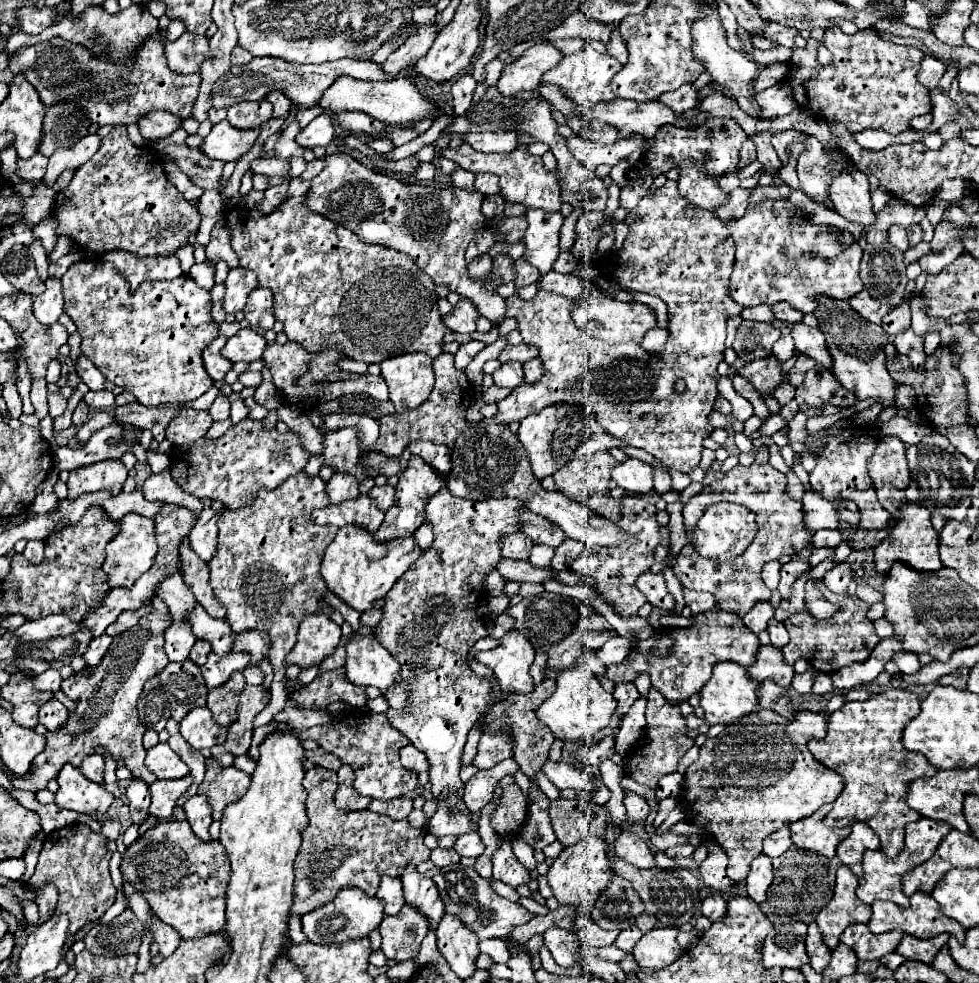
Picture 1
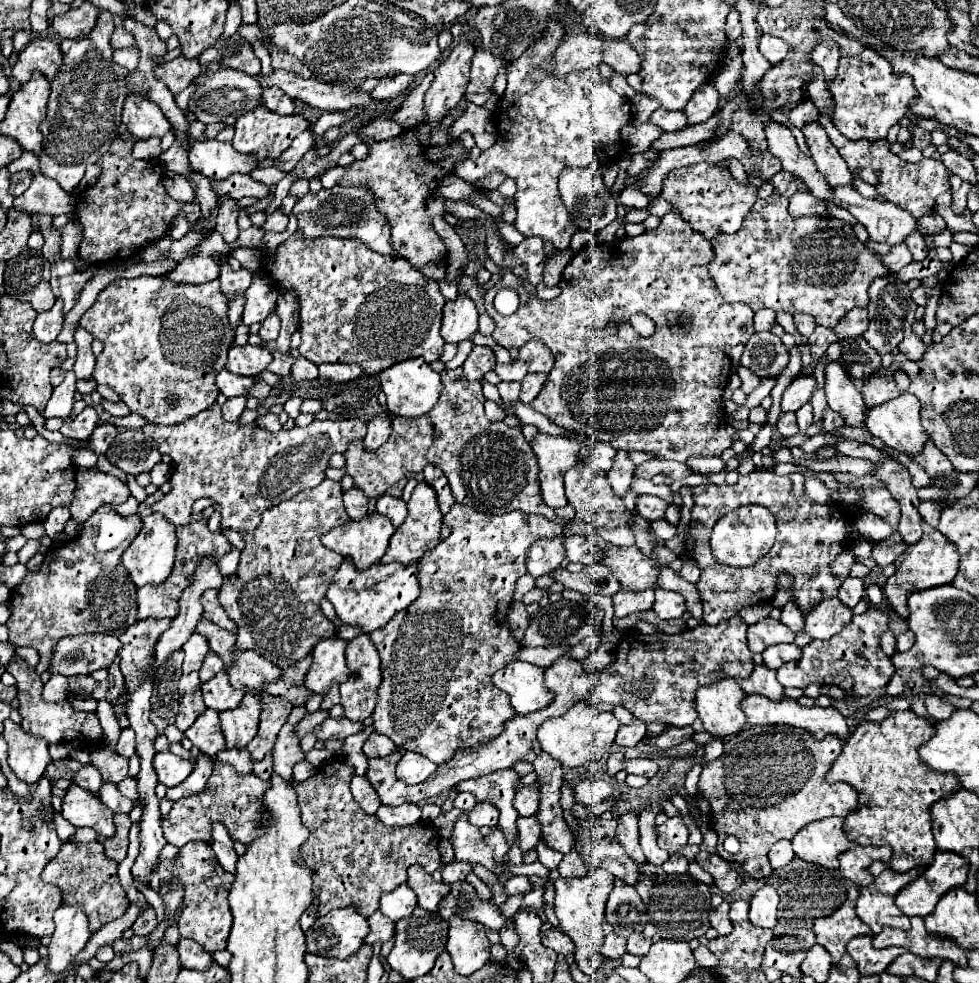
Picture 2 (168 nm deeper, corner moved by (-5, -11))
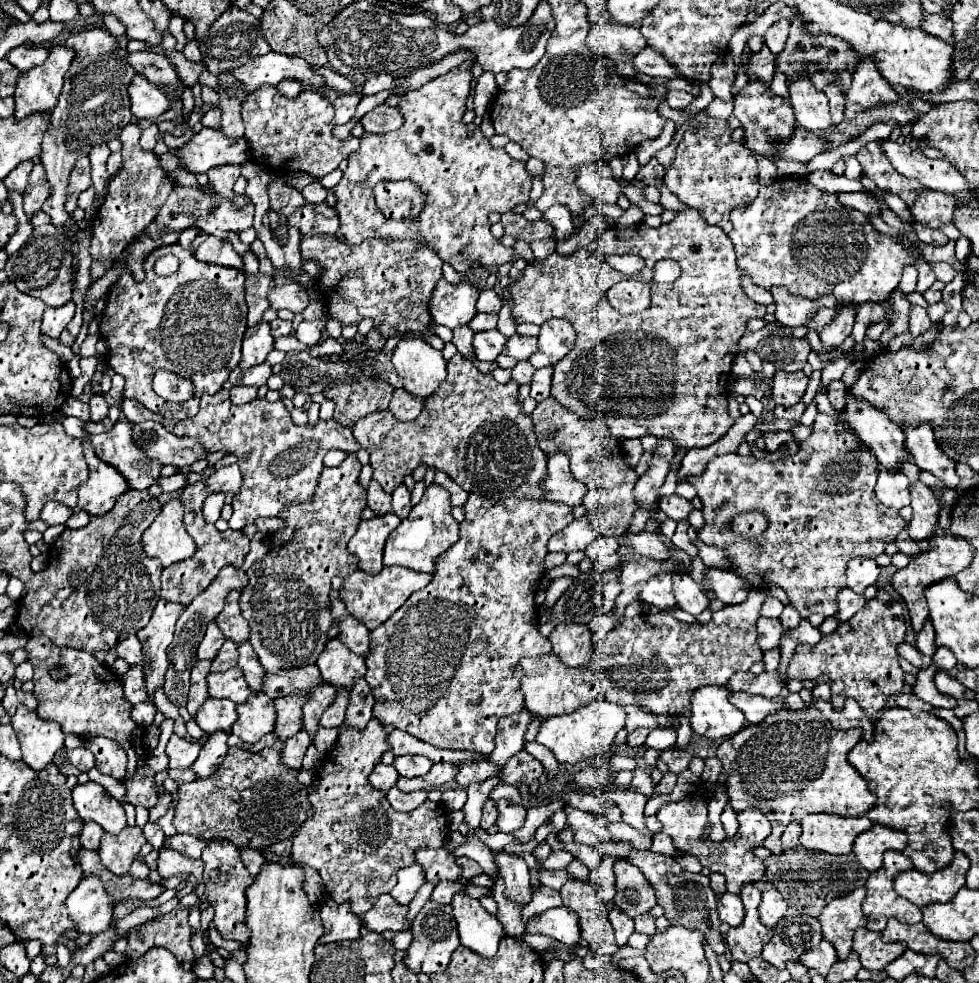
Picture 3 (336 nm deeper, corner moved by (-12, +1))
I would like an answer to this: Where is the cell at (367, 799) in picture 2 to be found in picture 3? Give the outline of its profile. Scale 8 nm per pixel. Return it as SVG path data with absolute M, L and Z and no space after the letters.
M378 763L378 767L374 767L372 775L370 775L370 783L372 787L380 789L380 791L388 791L390 787L396 785L396 779L398 779L398 771L394 765L384 765L384 763Z

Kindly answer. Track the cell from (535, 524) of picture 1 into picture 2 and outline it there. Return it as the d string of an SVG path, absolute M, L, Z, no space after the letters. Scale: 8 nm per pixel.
M563 535L563 543L565 543L567 561L571 561L571 563L581 561L585 565L595 565L601 561L601 553L597 551L595 543L591 539L587 539L585 535L571 535L571 537Z

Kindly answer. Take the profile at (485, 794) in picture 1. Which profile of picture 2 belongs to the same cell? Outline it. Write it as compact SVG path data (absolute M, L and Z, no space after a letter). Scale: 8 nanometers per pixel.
M477 803L475 809L469 813L469 819L473 825L483 827L483 825L497 825L499 819L499 811L497 807L493 807L493 803Z

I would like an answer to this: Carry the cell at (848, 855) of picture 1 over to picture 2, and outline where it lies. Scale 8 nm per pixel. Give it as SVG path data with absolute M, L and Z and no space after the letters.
M857 845L857 847L839 855L839 873L843 877L851 879L855 885L867 887L869 883L873 883L873 877L869 873L869 865L875 861L887 863L891 859L891 855L893 855L893 851L889 845L883 845L883 847Z

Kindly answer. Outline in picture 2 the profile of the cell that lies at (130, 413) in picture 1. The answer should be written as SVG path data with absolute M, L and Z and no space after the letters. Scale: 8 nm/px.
M103 423L101 427L97 425L93 435L89 437L89 449L95 453L105 453L109 443L113 441L115 433L117 433L117 427L113 423Z

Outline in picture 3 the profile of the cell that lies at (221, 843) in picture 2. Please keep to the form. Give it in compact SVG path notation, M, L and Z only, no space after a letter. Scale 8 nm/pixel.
M240 847L240 855L242 855L242 861L244 861L246 869L250 871L250 875L254 875L254 877L256 877L256 875L260 873L262 865L266 863L266 861L264 861L264 857L260 855L260 851L250 849L250 847Z

